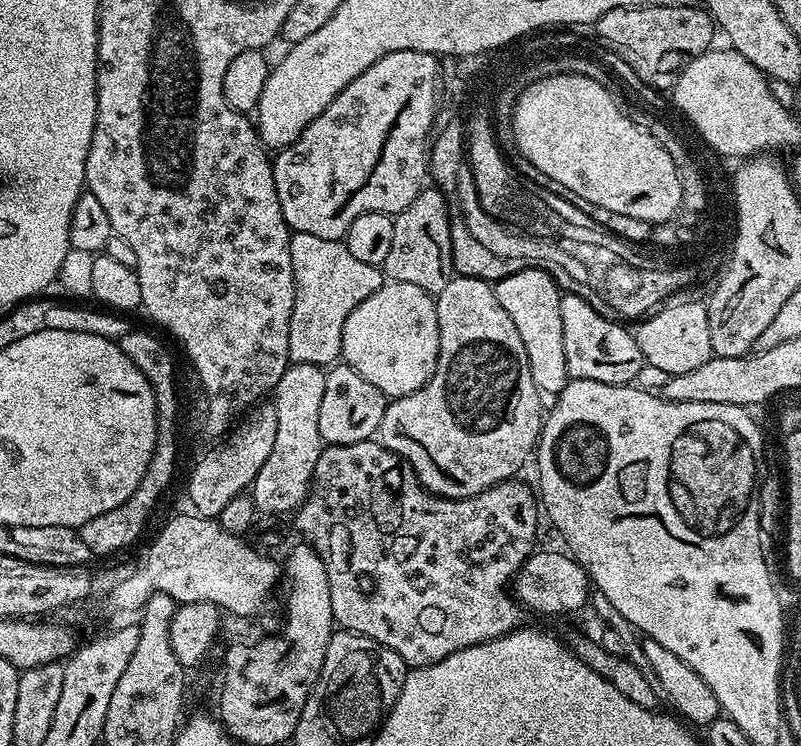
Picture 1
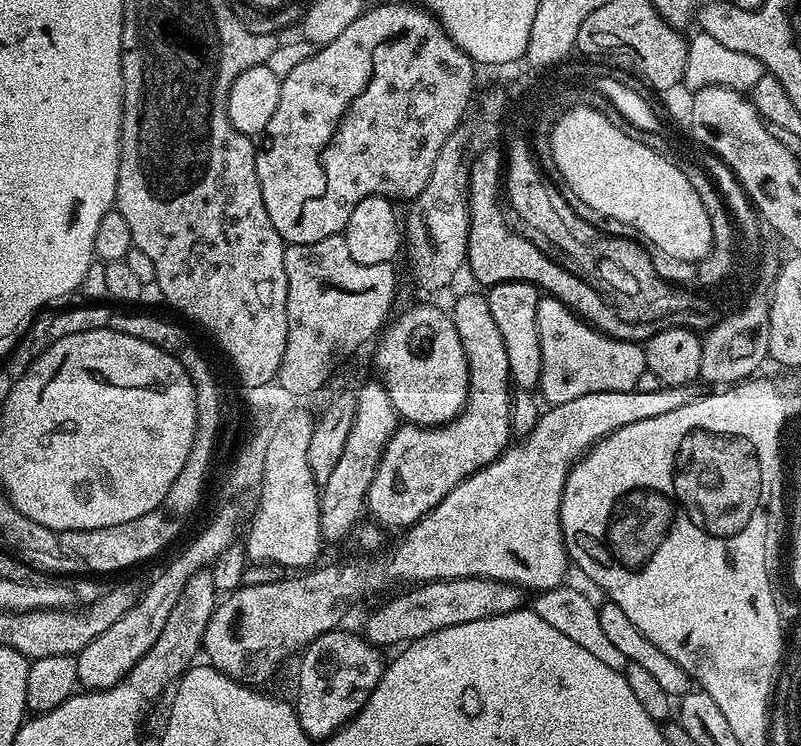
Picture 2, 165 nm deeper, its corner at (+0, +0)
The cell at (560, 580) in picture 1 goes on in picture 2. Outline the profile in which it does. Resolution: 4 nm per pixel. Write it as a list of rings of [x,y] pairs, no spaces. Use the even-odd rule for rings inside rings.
[[[486,578],[462,580],[434,580],[427,584],[409,587],[408,592],[376,608],[368,616],[362,635],[369,644],[385,646],[421,640],[432,632],[446,630],[450,626],[462,626],[466,622],[478,622],[482,618],[501,616],[521,611],[525,607],[525,589],[516,584]]]

